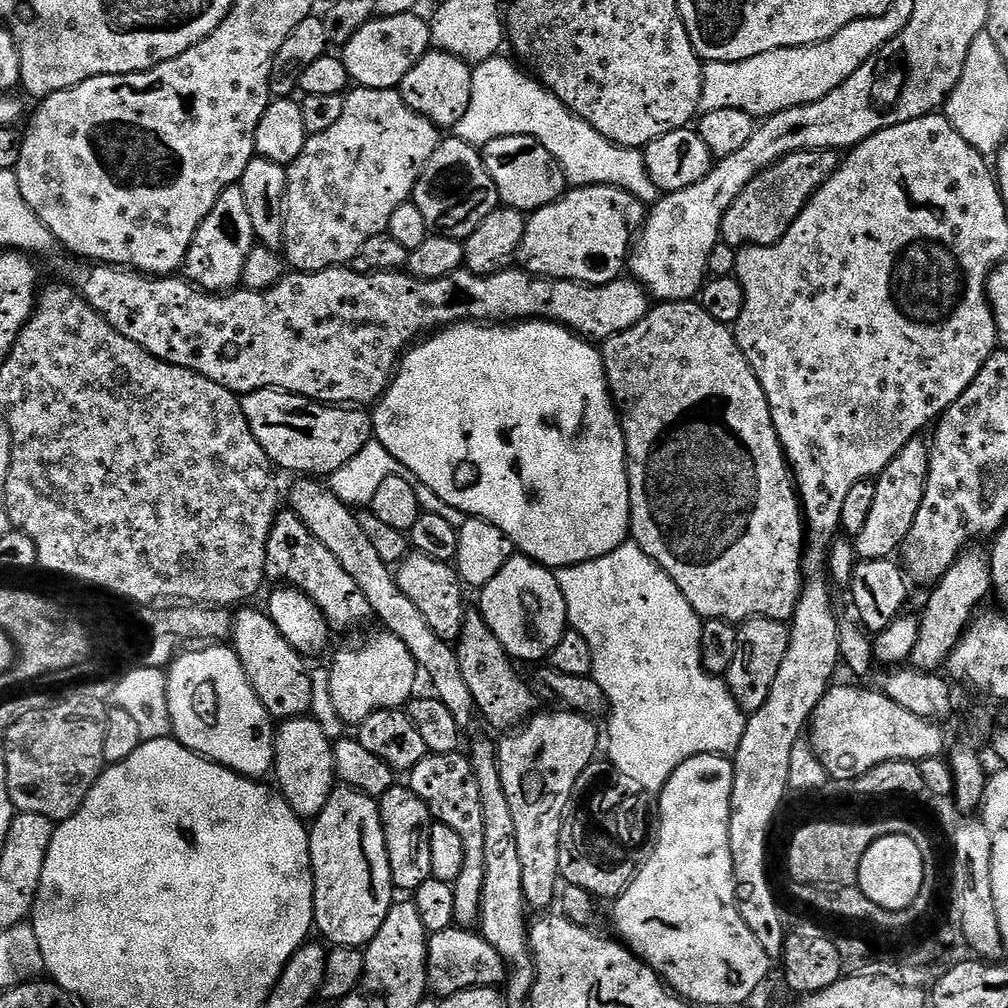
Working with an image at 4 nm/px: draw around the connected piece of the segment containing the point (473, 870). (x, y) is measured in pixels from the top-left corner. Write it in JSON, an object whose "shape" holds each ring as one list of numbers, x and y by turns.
{"shape":[[459,751,450,754,433,752,422,758,412,767,410,787,412,793,432,812,433,821,450,826,462,834,462,842,466,846,466,866,462,866,462,874,458,874,454,885,454,914,456,924,472,926,480,919,480,899,482,898,482,882,484,881,484,819,482,818,482,794,478,790,478,778,474,778,471,759,467,755,460,756]]}

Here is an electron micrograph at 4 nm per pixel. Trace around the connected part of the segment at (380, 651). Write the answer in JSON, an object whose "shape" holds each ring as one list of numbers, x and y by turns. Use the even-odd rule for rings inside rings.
{"shape":[[387,630,381,633,381,636,370,637,364,648,348,648,338,653,336,661,330,664,329,690,334,710,345,725,358,726,370,718,370,714,384,712,387,708,403,709,417,691,415,658,398,637]]}

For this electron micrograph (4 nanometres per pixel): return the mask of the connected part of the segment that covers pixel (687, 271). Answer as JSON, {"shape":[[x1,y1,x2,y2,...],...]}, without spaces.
{"shape":[[797,106,767,117,757,132,756,129,749,131,748,141,742,147,731,152,729,156,717,159,712,172,706,174,702,182,694,182,694,186,686,186,677,192,661,195,660,199,651,205,642,225,642,235,630,256,630,272,632,268,631,275,639,280,657,301,675,302,699,297,700,289,704,287,706,277,709,275,710,250,714,250,714,246,721,243,722,218,734,202,734,198,738,198,738,194,742,194,742,190,749,182,765,168,779,164,784,156,789,156,792,152,805,151,804,132,800,129,804,124,804,112,803,107]]}

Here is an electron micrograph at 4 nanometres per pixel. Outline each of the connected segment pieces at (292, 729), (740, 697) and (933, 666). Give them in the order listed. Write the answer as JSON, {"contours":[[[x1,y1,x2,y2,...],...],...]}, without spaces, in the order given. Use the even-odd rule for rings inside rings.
{"contours":[[[288,718,279,725,274,736,276,762,274,777,280,783,279,795,301,818,319,814,337,787,333,741,322,732,322,726,313,718]],[[783,620,743,621,738,628,738,654,734,654,734,662,730,662,730,670,726,683,734,702,738,702,745,714,762,710,766,706,766,698,770,698,770,686,774,686,774,678,778,678,778,670,786,658,786,650,790,646,789,625]],[[965,550,960,557,946,570,946,574,931,589,928,601,924,604,924,613,918,616,920,629,918,642,914,646,911,667,933,674,945,667,950,654,958,647,965,632,973,623,972,611,992,592,992,565,989,557,980,552]]]}

